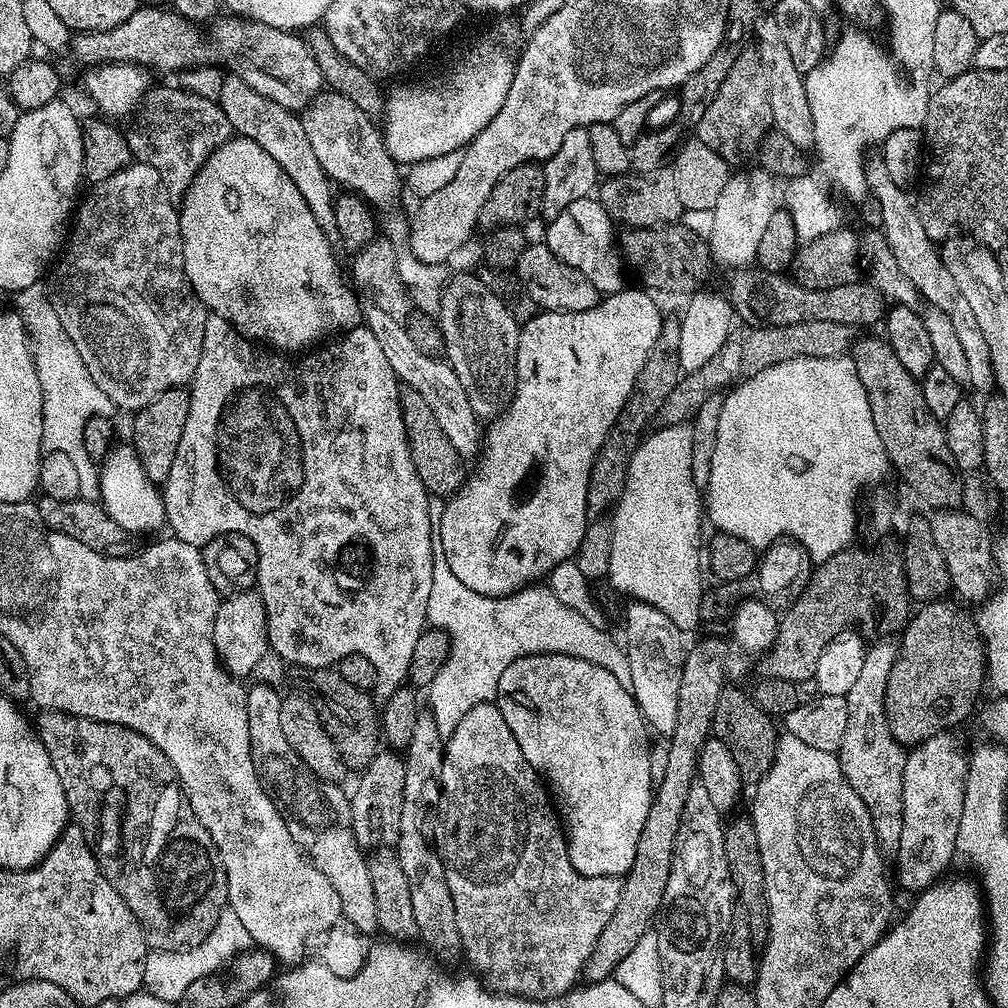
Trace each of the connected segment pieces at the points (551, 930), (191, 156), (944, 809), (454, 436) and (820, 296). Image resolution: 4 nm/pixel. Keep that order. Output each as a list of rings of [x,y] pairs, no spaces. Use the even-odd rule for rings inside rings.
[[[495,703],[474,706],[474,710],[465,714],[462,722],[458,722],[454,734],[446,737],[436,819],[436,853],[442,858],[442,870],[446,870],[446,886],[450,886],[450,898],[454,900],[454,918],[458,918],[460,947],[463,958],[468,959],[467,967],[492,991],[503,992],[505,996],[524,996],[528,1000],[553,1000],[571,992],[581,979],[586,958],[590,958],[594,942],[598,942],[598,934],[602,934],[606,922],[610,922],[614,910],[618,907],[618,898],[622,894],[622,880],[618,876],[583,876],[578,874],[578,870],[574,870],[568,857],[568,841],[550,799],[549,789],[526,762],[518,746],[518,738],[510,734],[510,726],[506,726],[506,718],[502,718]]]
[[[179,86],[153,87],[146,97],[143,112],[144,117],[140,124],[126,132],[133,161],[154,166],[169,200],[179,202],[188,193],[189,186],[194,182],[206,158],[210,158],[210,154],[219,144],[232,139],[234,133],[230,118],[226,118],[216,100],[207,100]]]
[[[951,731],[939,732],[936,736],[926,738],[926,742],[915,745],[906,755],[906,766],[902,774],[902,842],[898,842],[898,850],[894,853],[894,880],[911,894],[919,894],[931,888],[947,873],[944,871],[954,864],[962,802],[966,799],[968,756],[952,735]]]
[[[365,307],[362,312],[362,324],[370,330],[370,334],[374,334],[374,339],[382,346],[382,351],[390,362],[390,370],[394,370],[397,381],[405,389],[417,391],[430,406],[435,421],[457,454],[461,458],[472,455],[475,457],[482,448],[482,424],[470,406],[470,398],[466,398],[466,390],[462,390],[462,382],[458,382],[458,374],[454,374],[447,359],[421,354],[414,347],[407,327],[401,321],[390,318],[390,314],[383,310]]]
[[[749,266],[747,268],[737,268],[731,273],[728,280],[726,295],[732,303],[732,311],[737,317],[740,316],[745,325],[764,326],[773,324],[774,326],[794,326],[798,322],[838,322],[845,324],[853,330],[859,330],[863,324],[879,325],[886,315],[886,299],[871,282],[857,282],[854,284],[839,284],[830,286],[826,290],[808,288],[795,278],[779,272],[767,272],[759,266]]]

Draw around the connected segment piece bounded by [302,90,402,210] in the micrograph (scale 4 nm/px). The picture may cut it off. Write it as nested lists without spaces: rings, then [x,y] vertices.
[[[328,90],[316,97],[302,113],[306,138],[333,185],[355,193],[375,209],[388,208],[402,192],[402,172],[388,155],[381,129],[350,98]]]

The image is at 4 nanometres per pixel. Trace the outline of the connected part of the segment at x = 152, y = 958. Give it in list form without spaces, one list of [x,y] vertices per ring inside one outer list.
[[[225,910],[218,918],[218,922],[214,922],[214,930],[210,930],[210,934],[202,938],[202,942],[184,948],[181,952],[149,951],[143,991],[175,1006],[182,998],[182,994],[186,994],[186,986],[198,982],[198,978],[206,978],[210,974],[219,972],[221,968],[227,968],[230,961],[251,947],[253,947],[252,939],[250,934],[246,934],[246,926],[242,926],[238,914]]]

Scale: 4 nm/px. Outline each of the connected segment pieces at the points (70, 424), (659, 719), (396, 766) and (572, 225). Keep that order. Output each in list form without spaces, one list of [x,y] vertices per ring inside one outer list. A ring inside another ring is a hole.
[[[40,284],[26,286],[14,296],[15,311],[23,316],[24,325],[28,331],[28,341],[32,344],[32,357],[38,372],[38,386],[41,387],[42,392],[42,446],[44,452],[62,450],[66,454],[70,454],[74,467],[78,469],[80,496],[86,500],[96,500],[100,494],[100,474],[97,461],[92,460],[84,449],[83,430],[90,418],[107,417],[111,413],[110,410],[113,411],[114,405],[108,399],[108,395],[100,389],[98,382],[94,382],[94,378],[90,378],[90,370],[86,370],[86,362],[82,362],[82,354],[78,354],[78,346],[74,346],[74,342],[70,342],[70,334],[66,334],[51,299],[46,295],[45,289],[44,292],[42,289]]]
[[[632,602],[629,605],[624,612],[628,621],[624,624],[622,644],[628,654],[630,678],[634,682],[630,691],[649,729],[655,735],[657,732],[668,738],[678,722],[678,686],[682,686],[686,636],[674,626],[674,622],[670,622],[670,618],[666,618],[666,614],[654,610],[649,604]]]
[[[396,750],[377,751],[376,757],[359,773],[356,789],[351,789],[350,818],[356,845],[365,850],[394,846],[398,842],[398,825],[402,814],[402,790],[406,787],[404,757]]]
[[[591,195],[578,198],[578,202],[570,202],[562,214],[555,216],[553,220],[547,221],[548,233],[542,236],[543,243],[548,245],[549,250],[558,254],[566,266],[574,266],[574,270],[582,270],[590,282],[602,294],[622,292],[626,287],[624,272],[626,265],[621,257],[618,247],[618,232],[614,227],[611,216],[600,205],[599,199]]]

